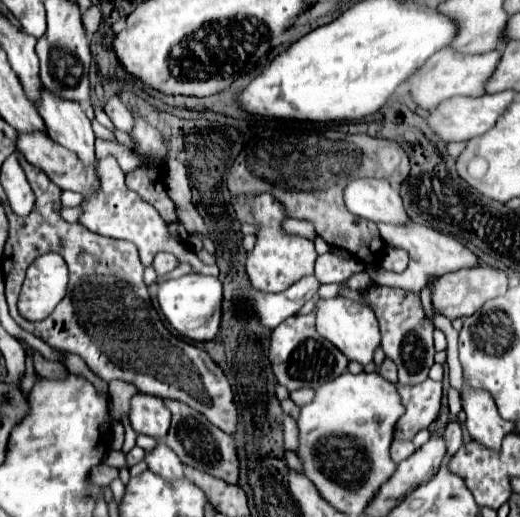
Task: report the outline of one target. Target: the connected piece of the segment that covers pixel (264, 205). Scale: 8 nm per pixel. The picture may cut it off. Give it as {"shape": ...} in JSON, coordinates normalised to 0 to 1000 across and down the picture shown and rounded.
{"shape":[[[521,373],[456,377],[444,385],[444,397],[463,431],[494,435],[494,451],[490,451],[494,470],[490,470],[490,482],[475,493],[475,509],[471,509],[471,524],[487,555],[494,555],[506,567],[540,567],[556,559],[563,547],[571,547],[579,536],[602,528],[602,509],[610,501],[602,466],[563,451],[548,451],[544,427],[556,416],[548,412],[548,400]]]}

